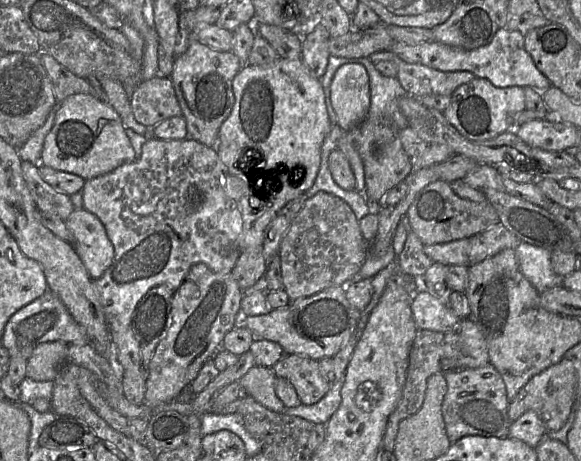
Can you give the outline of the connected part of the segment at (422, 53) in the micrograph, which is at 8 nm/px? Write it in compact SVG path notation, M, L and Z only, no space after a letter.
M506 27L500 28L489 44L474 50L464 50L432 41L416 45L395 42L389 51L407 63L425 65L443 72L469 71L476 77L489 80L499 88L531 87L541 92L552 86L526 51L525 36L519 31L509 30Z

